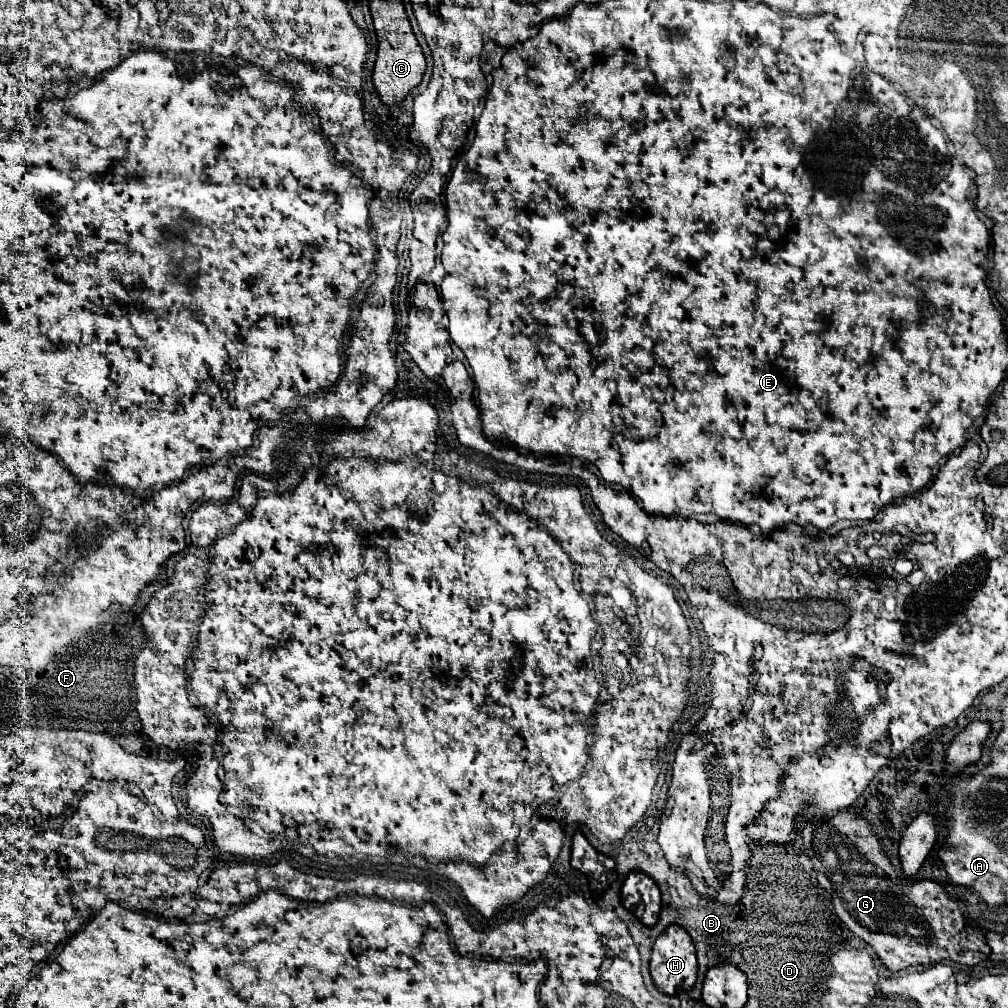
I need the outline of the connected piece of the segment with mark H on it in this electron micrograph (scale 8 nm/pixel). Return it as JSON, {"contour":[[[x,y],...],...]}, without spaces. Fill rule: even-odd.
{"contour":[[[676,923],[670,925],[654,943],[650,975],[666,995],[688,991],[696,981],[696,953],[690,935]]]}

